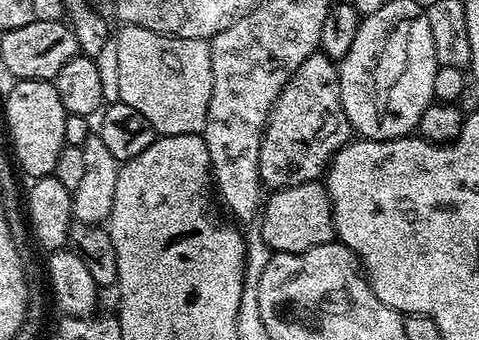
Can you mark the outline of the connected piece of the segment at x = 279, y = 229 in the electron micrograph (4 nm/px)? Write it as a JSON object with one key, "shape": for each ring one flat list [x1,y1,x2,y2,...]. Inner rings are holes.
{"shape":[[323,182,276,189,269,195,272,196,263,200,258,215,258,232,271,252,302,253,306,249,333,242,336,230,332,220,332,202]]}

